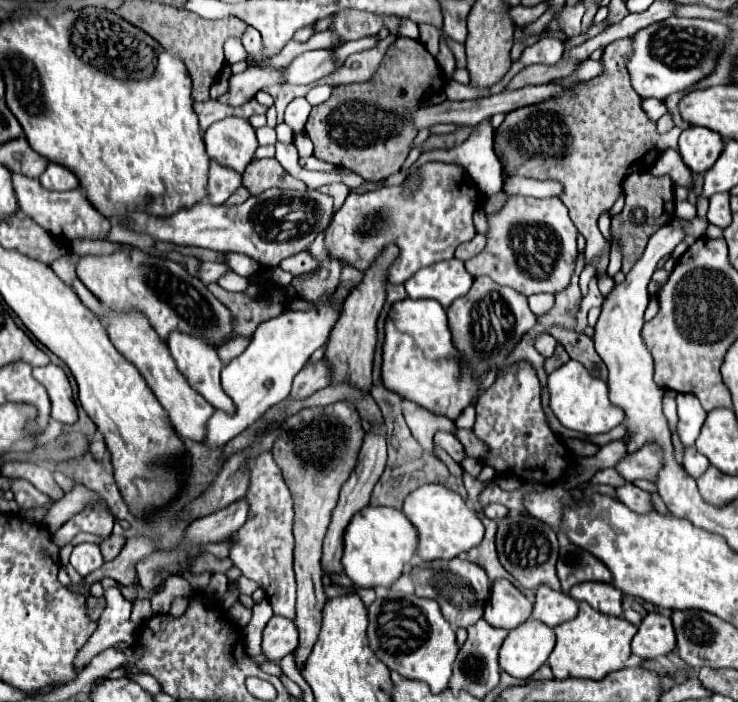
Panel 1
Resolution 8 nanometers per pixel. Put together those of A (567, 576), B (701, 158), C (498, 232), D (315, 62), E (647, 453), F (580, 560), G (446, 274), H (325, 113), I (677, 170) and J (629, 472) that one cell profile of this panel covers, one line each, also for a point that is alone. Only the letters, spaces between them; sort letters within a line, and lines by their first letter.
A F
B
C
D
E J
G
H
I

